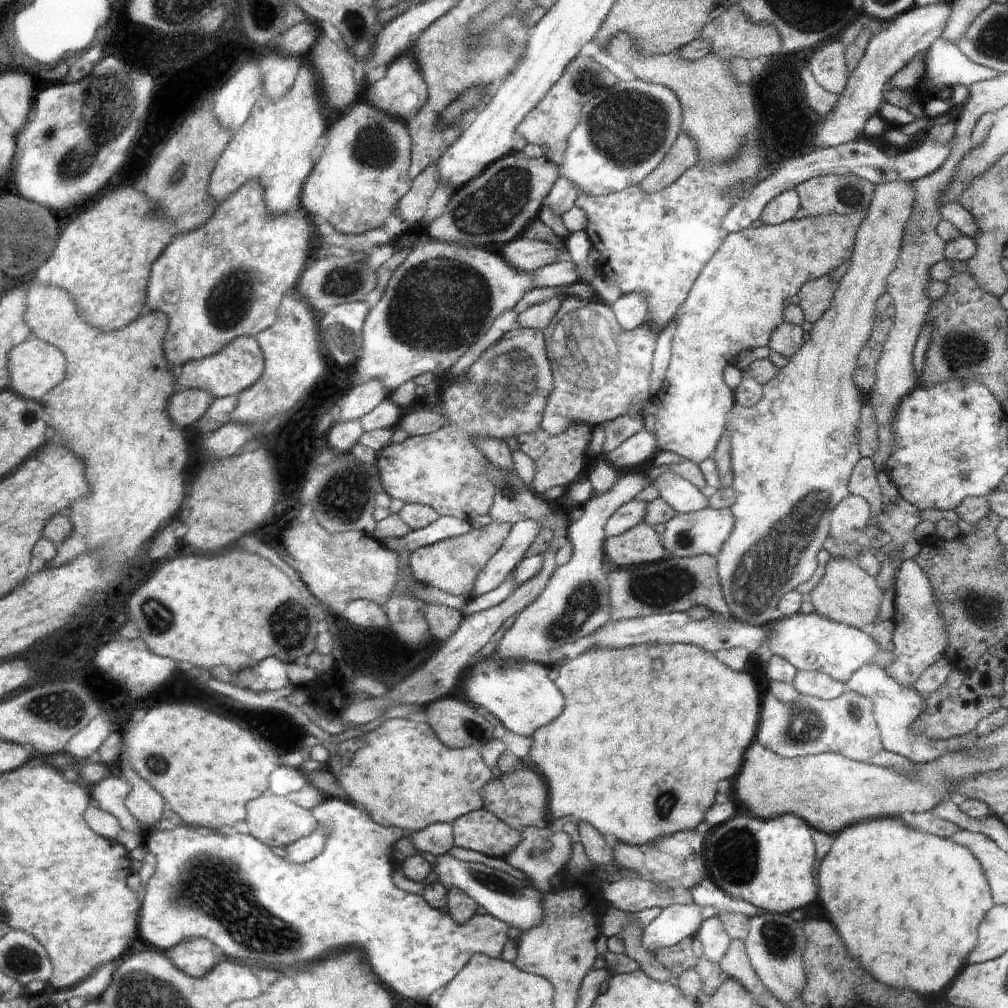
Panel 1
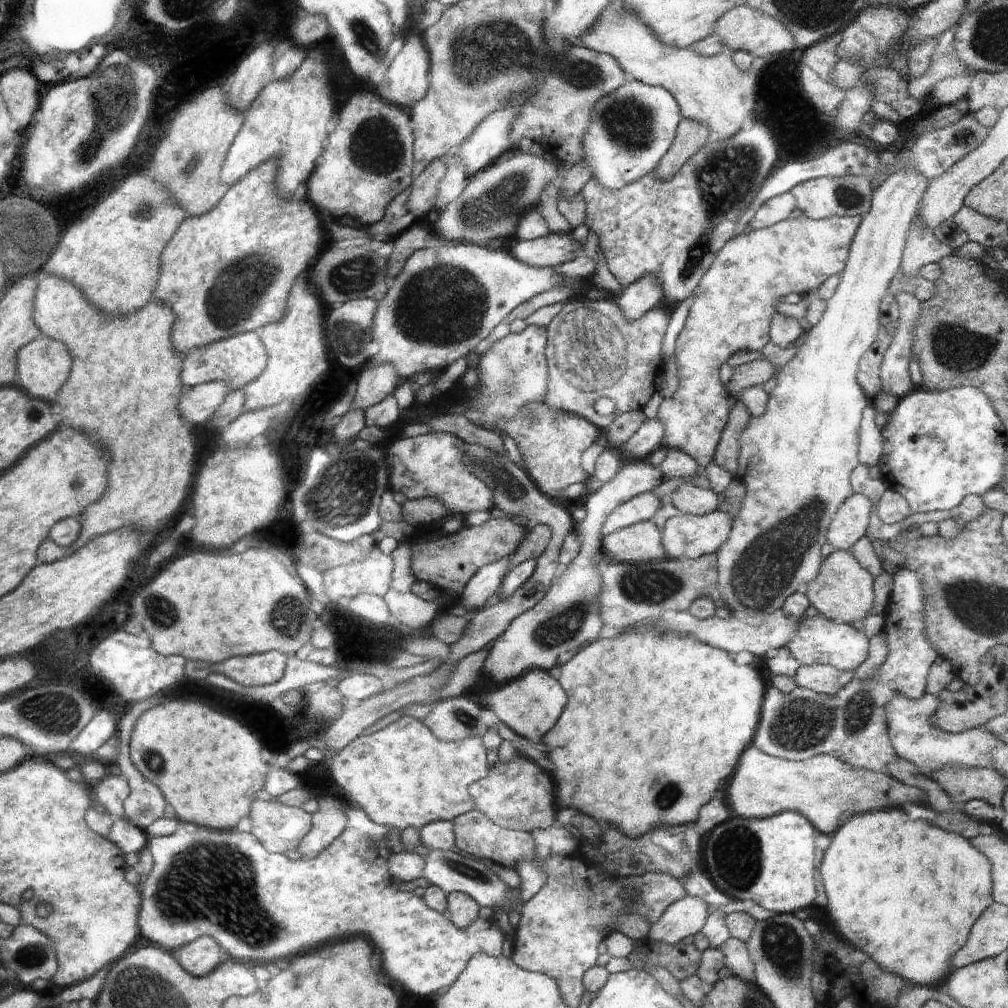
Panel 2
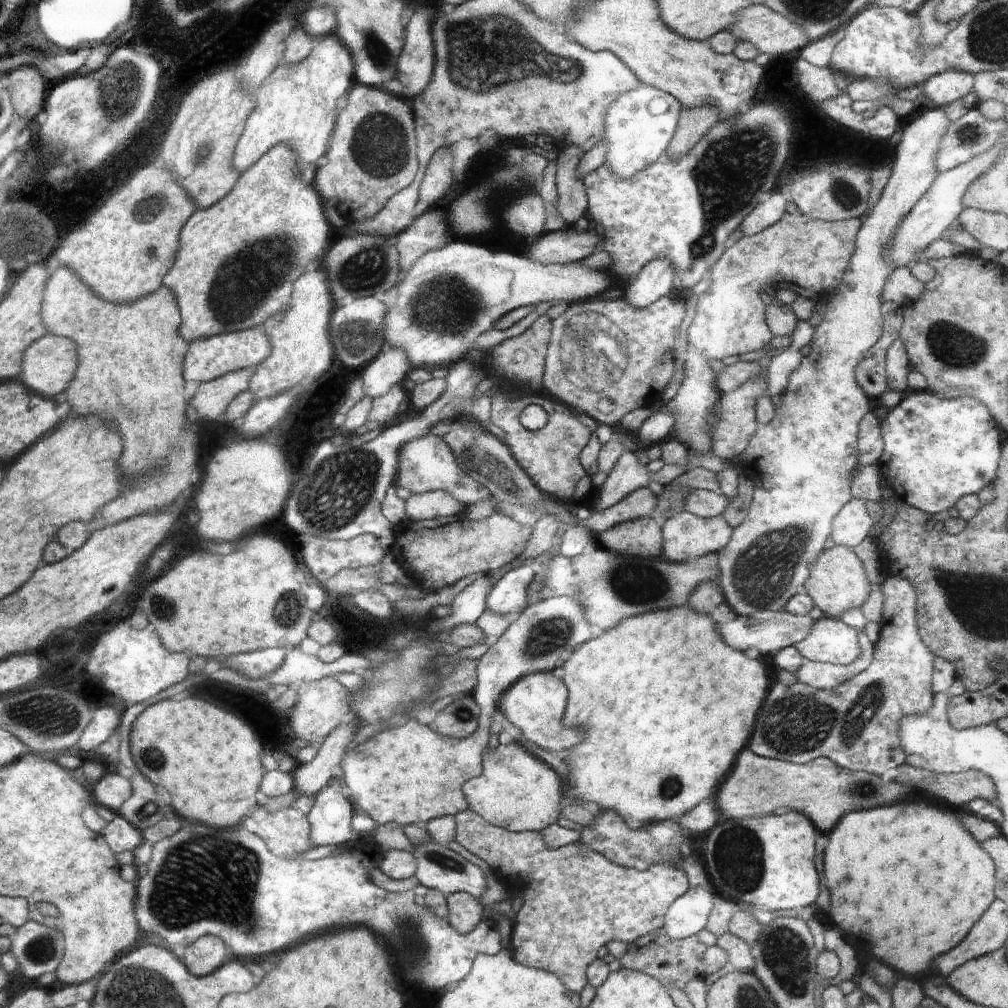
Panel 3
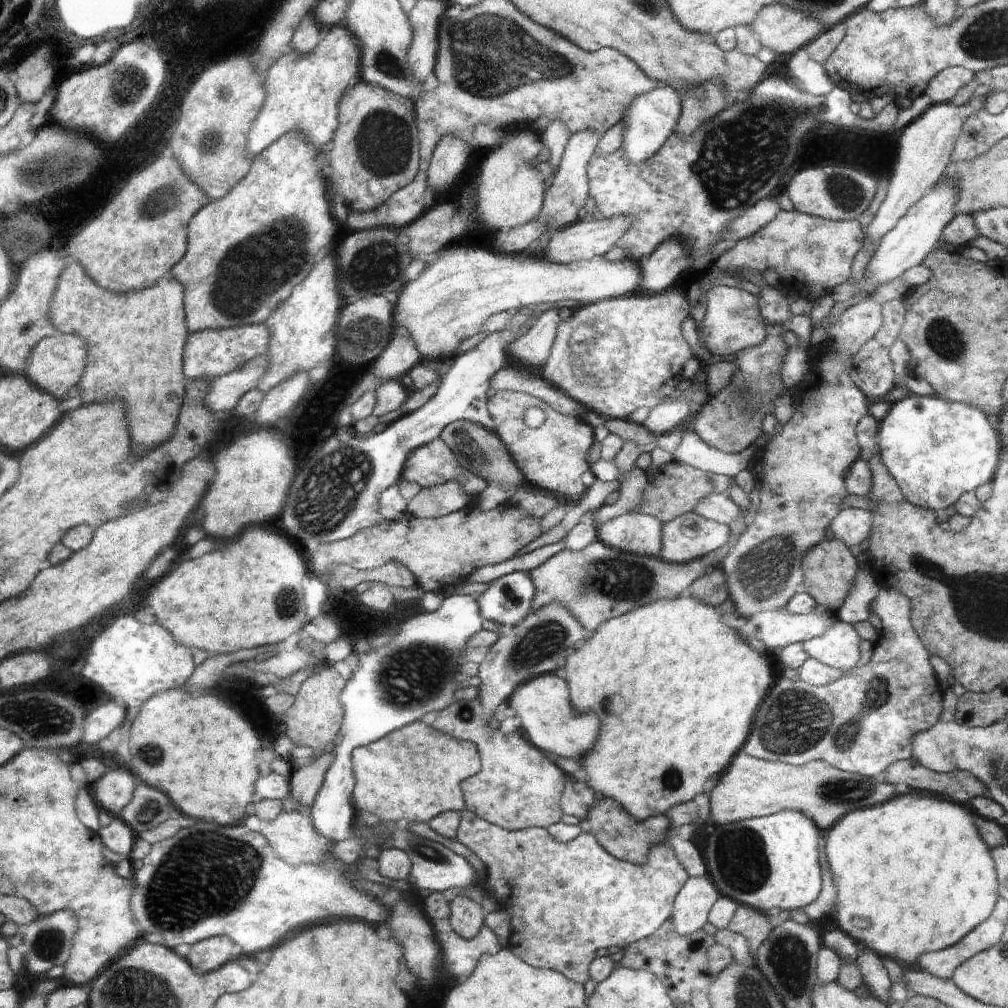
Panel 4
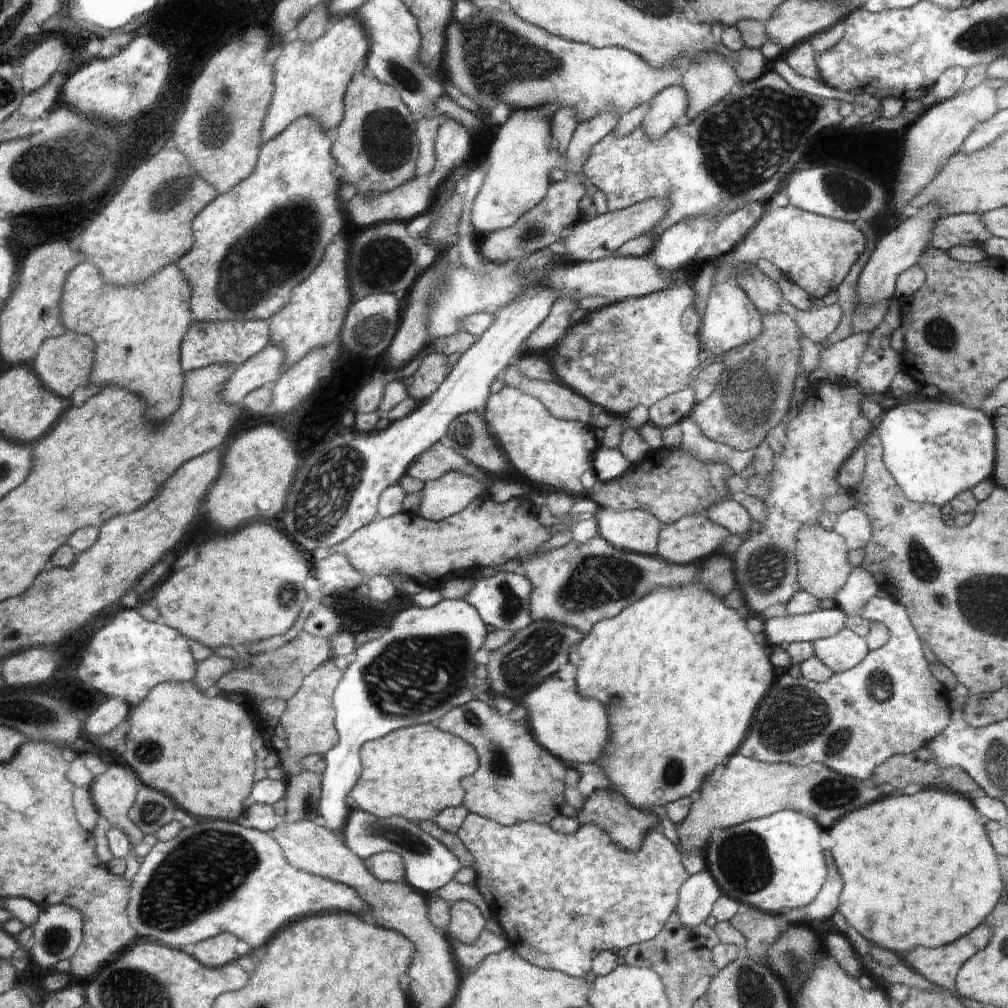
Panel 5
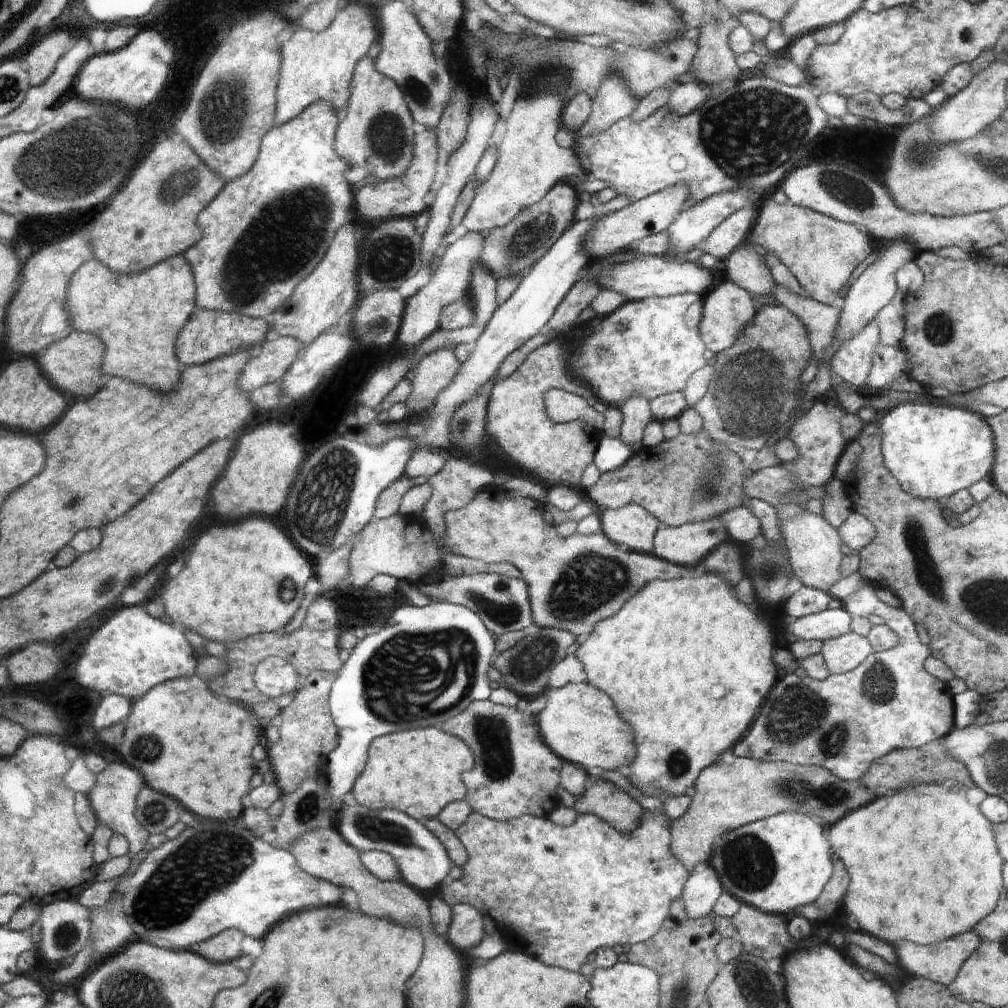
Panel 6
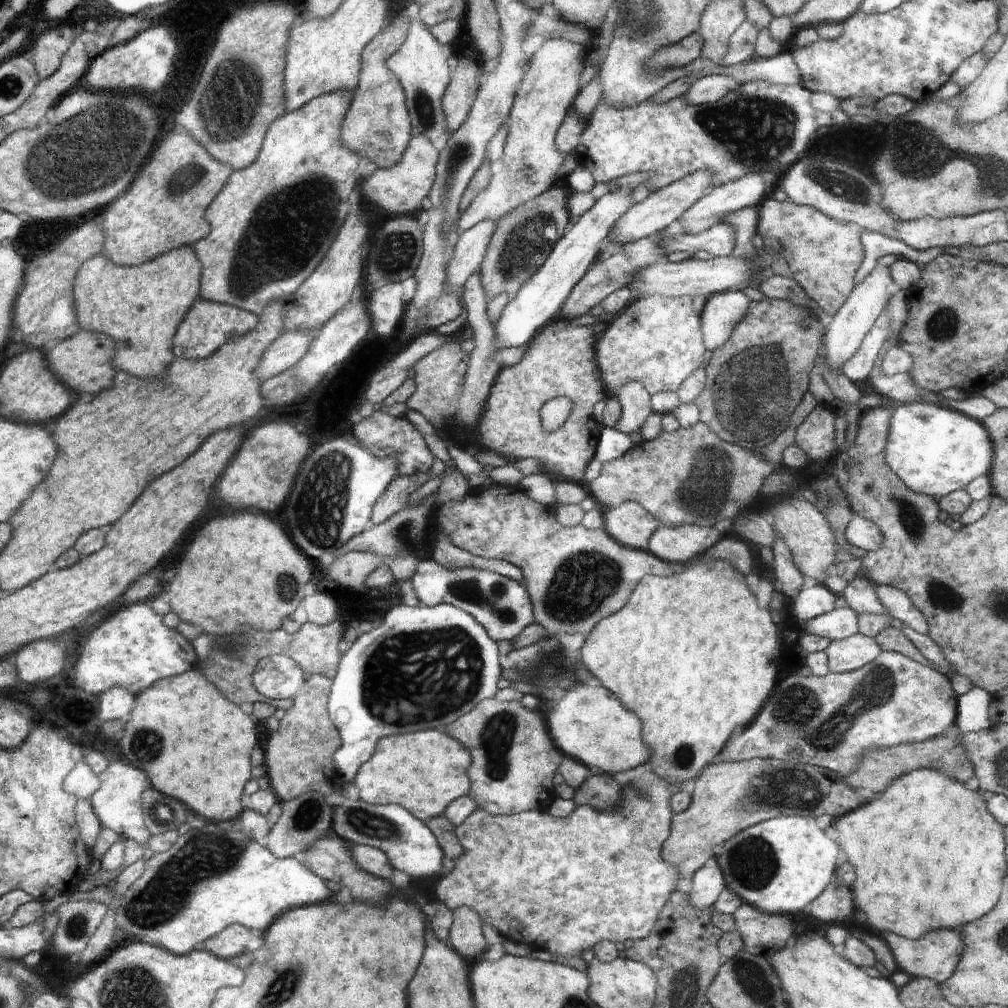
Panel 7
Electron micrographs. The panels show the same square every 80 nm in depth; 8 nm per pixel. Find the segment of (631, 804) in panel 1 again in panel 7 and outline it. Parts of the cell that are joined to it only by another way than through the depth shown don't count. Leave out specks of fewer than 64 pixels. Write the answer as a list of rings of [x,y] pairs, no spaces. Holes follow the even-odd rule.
[[[696,560],[696,562],[690,562],[682,572],[678,572],[672,578],[670,576],[668,578],[646,576],[644,582],[640,582],[640,590],[632,594],[632,602],[628,602],[628,606],[624,606],[620,614],[614,613],[604,617],[591,630],[579,654],[583,666],[594,676],[593,681],[602,682],[604,686],[608,686],[608,690],[612,690],[616,698],[620,698],[620,702],[624,702],[628,708],[634,710],[634,714],[640,714],[640,718],[644,718],[644,742],[648,742],[648,746],[653,750],[648,762],[653,766],[651,770],[673,785],[686,784],[688,786],[700,776],[702,768],[708,762],[712,762],[714,756],[726,746],[734,728],[746,726],[750,720],[754,720],[756,712],[762,708],[762,704],[770,696],[776,684],[776,666],[774,666],[776,650],[778,650],[778,630],[772,622],[770,612],[764,608],[758,608],[758,602],[754,594],[750,592],[744,575],[736,572],[726,560],[708,560],[708,562]]]

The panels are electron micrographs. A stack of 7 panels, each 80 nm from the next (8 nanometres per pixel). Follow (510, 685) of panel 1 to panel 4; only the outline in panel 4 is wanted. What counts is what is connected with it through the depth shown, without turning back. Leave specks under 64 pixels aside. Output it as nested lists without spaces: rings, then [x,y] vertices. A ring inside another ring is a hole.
[[[546,673],[525,682],[507,700],[510,714],[521,718],[520,728],[525,730],[528,738],[531,738],[540,750],[548,750],[564,758],[580,758],[596,744],[600,734],[600,720],[596,720],[596,714],[590,710],[574,710],[570,702],[570,686],[567,680],[554,676],[554,673]]]

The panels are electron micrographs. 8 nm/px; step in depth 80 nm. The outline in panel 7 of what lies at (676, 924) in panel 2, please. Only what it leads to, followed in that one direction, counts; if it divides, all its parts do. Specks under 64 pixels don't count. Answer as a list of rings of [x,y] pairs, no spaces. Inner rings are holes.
[[[715,862],[699,869],[698,873],[685,884],[689,892],[689,901],[697,909],[712,908],[720,893],[727,888],[722,871]]]

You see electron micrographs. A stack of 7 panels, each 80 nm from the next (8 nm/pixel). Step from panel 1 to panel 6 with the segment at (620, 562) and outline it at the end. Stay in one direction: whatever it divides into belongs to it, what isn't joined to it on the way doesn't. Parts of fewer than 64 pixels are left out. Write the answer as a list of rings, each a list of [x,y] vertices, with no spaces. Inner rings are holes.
[[[630,503],[617,509],[599,510],[601,530],[615,543],[650,554],[660,522],[643,506]]]

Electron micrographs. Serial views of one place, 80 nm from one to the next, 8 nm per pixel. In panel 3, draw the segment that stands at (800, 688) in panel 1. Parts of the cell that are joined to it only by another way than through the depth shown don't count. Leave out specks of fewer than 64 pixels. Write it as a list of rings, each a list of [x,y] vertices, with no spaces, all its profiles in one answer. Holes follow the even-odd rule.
[[[859,633],[859,642],[862,646],[862,654],[858,660],[851,662],[850,665],[844,666],[805,660],[795,673],[797,680],[820,690],[828,690],[836,688],[841,682],[866,670],[873,659],[875,645],[868,640],[866,633]]]

